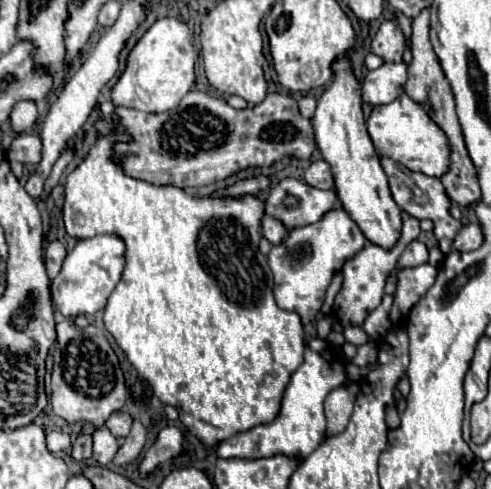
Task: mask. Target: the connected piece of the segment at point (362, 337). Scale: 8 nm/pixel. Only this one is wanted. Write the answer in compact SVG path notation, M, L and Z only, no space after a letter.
M345 327L343 337L345 337L347 343L353 343L353 345L363 345L363 343L369 341L367 333L361 327Z

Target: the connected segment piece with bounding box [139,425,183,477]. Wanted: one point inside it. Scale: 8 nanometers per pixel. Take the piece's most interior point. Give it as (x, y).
(169, 443)

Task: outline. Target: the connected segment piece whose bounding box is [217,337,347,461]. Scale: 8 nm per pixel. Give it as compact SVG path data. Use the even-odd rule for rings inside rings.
M313 337L305 347L303 365L291 375L291 381L285 389L281 411L275 421L267 425L257 425L249 431L237 433L231 439L225 439L217 447L217 457L221 459L261 459L273 455L285 455L291 459L303 461L325 441L325 413L323 399L329 391L345 383L345 365L333 347L317 337Z

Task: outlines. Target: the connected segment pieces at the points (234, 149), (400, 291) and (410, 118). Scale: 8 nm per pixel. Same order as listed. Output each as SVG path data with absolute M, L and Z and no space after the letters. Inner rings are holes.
M193 89L171 111L145 113L145 111L137 111L129 107L117 107L115 115L119 117L119 125L131 137L131 141L113 145L113 151L115 151L113 161L121 165L125 175L133 179L141 179L141 181L145 179L147 183L153 183L153 185L173 185L179 189L201 187L201 185L227 179L229 175L247 167L271 165L275 161L281 161L285 155L309 159L317 149L311 121L301 117L297 109L297 101L285 93L271 93L259 105L253 105L247 109L233 109L227 105L225 99L209 97L207 93Z
M429 263L413 267L413 269L401 269L399 271L399 283L397 283L397 293L395 293L395 303L389 313L389 319L399 323L407 319L407 313L423 293L435 283L437 269L431 267Z
M405 93L387 105L373 107L367 119L367 131L379 157L389 157L409 171L419 171L431 177L439 177L439 173L447 169L447 141L443 141L443 133L435 129L427 111L421 105L415 105Z

